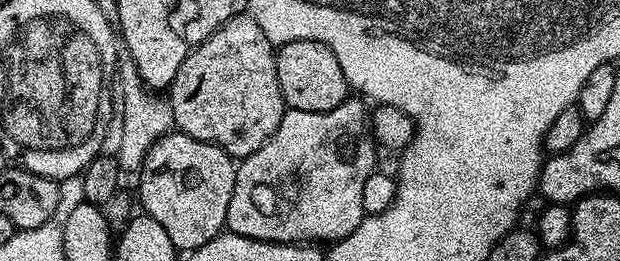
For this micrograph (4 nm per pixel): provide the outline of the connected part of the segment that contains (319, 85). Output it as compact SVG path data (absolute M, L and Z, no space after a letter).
M293 40L278 47L275 63L277 64L277 84L281 88L284 103L290 109L301 112L329 112L337 108L349 97L349 87L337 56L325 48L325 44L313 40Z

